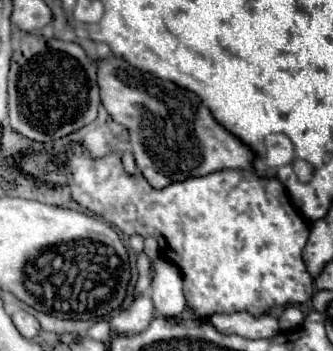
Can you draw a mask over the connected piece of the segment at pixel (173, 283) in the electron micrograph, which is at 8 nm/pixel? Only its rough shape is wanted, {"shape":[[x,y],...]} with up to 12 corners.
{"shape":[[162,257],[152,265],[152,301],[164,317],[186,307],[182,273]]}

